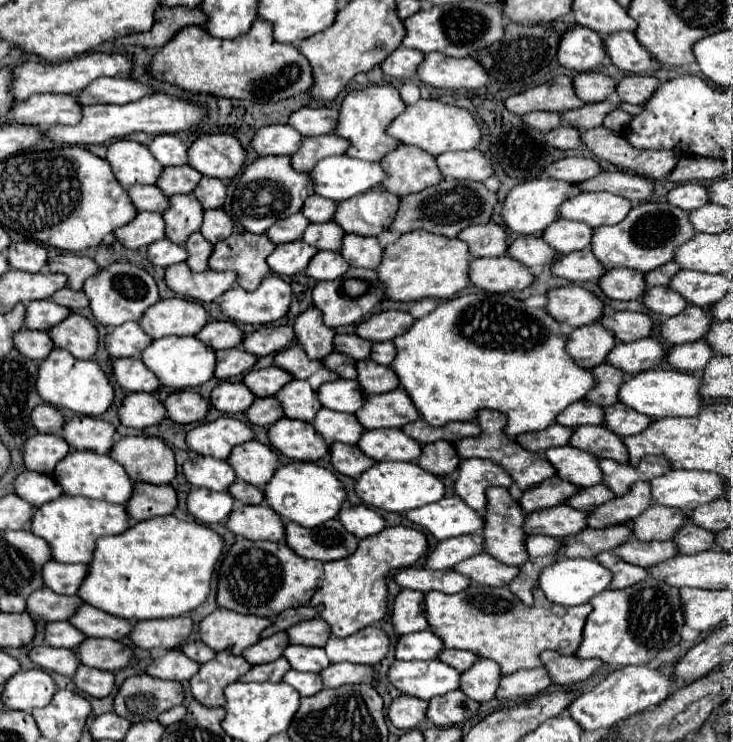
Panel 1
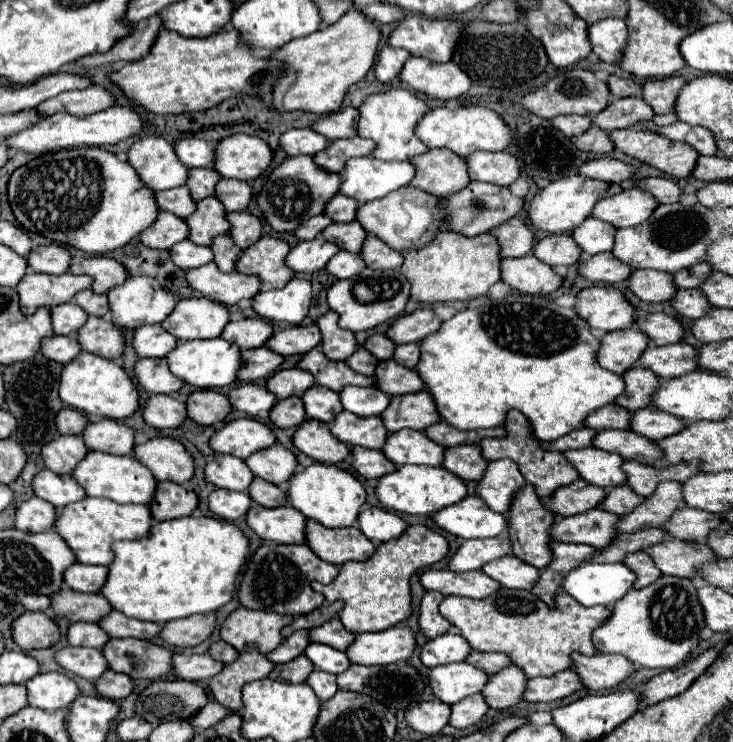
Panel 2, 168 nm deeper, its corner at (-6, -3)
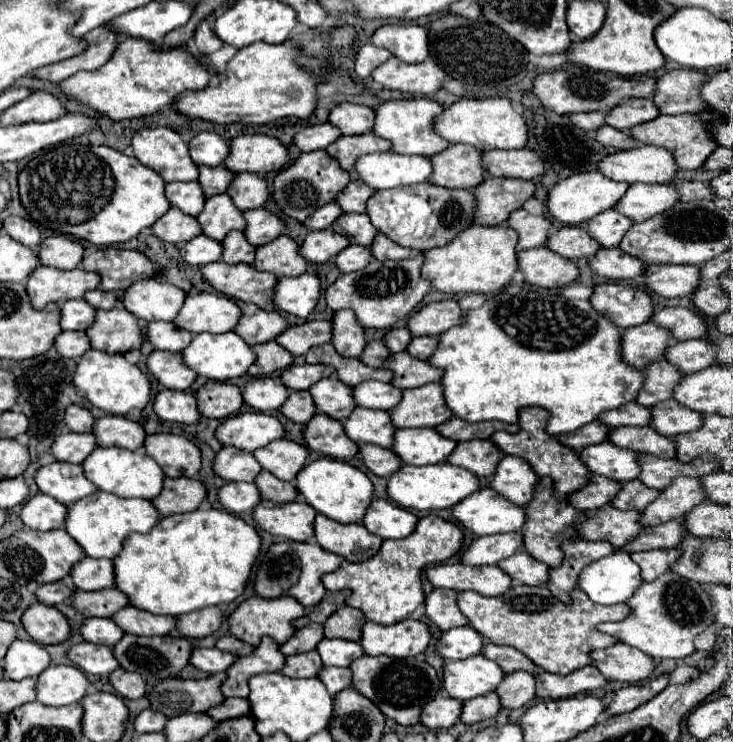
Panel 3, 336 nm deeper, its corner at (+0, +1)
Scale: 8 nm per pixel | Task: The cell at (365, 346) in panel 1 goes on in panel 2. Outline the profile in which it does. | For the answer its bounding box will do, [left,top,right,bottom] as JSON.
[365,334,397,360]

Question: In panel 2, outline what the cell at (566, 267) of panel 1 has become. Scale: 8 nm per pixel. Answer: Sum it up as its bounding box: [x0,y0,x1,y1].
[579,252,631,284]

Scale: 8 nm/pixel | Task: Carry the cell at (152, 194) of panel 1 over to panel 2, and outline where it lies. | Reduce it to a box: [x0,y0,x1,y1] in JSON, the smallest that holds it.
[155,186,197,218]

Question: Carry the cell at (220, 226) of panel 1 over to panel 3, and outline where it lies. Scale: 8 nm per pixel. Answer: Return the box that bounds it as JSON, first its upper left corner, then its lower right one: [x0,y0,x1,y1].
[243,208,285,246]

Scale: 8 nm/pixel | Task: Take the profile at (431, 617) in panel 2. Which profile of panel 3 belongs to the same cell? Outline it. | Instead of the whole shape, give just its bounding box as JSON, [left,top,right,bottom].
[425,590,467,630]

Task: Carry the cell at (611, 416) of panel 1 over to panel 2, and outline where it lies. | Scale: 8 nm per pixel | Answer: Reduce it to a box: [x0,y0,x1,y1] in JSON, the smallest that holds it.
[631,406,687,442]

